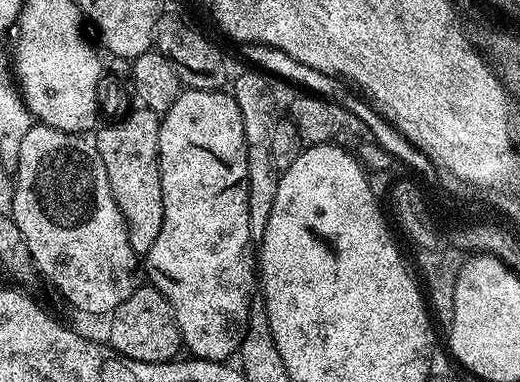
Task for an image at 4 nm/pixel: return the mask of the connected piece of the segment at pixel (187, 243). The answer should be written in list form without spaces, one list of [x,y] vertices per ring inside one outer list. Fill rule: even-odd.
[[[184,88],[167,113],[162,114],[159,122],[159,174],[161,175],[161,199],[165,203],[165,219],[161,223],[161,232],[153,242],[153,247],[145,255],[145,277],[173,307],[177,319],[179,334],[186,352],[193,357],[206,361],[227,361],[234,358],[243,342],[243,332],[247,329],[247,320],[251,310],[251,299],[257,293],[257,257],[253,252],[253,242],[249,231],[249,203],[247,202],[247,144],[241,123],[241,111],[234,96],[227,91],[214,89]]]

